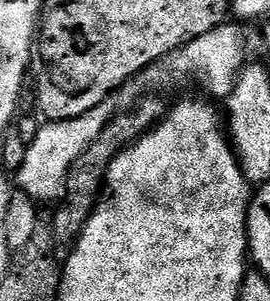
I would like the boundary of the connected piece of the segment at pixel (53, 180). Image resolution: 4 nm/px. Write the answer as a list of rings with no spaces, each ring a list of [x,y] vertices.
[[[223,24],[218,26],[212,32],[208,32],[196,40],[192,40],[186,46],[181,46],[179,50],[172,51],[168,56],[164,56],[160,61],[155,62],[153,66],[147,66],[137,78],[127,82],[122,89],[115,90],[114,93],[111,94],[109,98],[104,99],[99,106],[92,108],[92,112],[84,112],[84,116],[76,116],[72,120],[60,120],[59,122],[47,121],[45,124],[42,124],[36,135],[36,140],[33,140],[31,144],[27,145],[26,162],[20,165],[16,173],[17,189],[38,204],[54,201],[54,203],[57,203],[59,199],[63,197],[66,189],[66,177],[72,168],[72,164],[76,164],[76,160],[80,160],[83,152],[94,143],[96,136],[100,136],[100,132],[104,132],[106,125],[111,122],[118,113],[135,105],[136,100],[141,99],[144,92],[157,91],[154,90],[157,86],[162,90],[166,90],[169,86],[186,86],[189,82],[199,82],[199,84],[211,94],[207,94],[211,99],[229,99],[230,93],[234,90],[234,85],[238,82],[239,74],[242,73],[248,62],[248,59],[246,59],[246,34],[240,27],[230,25],[231,24]]]

